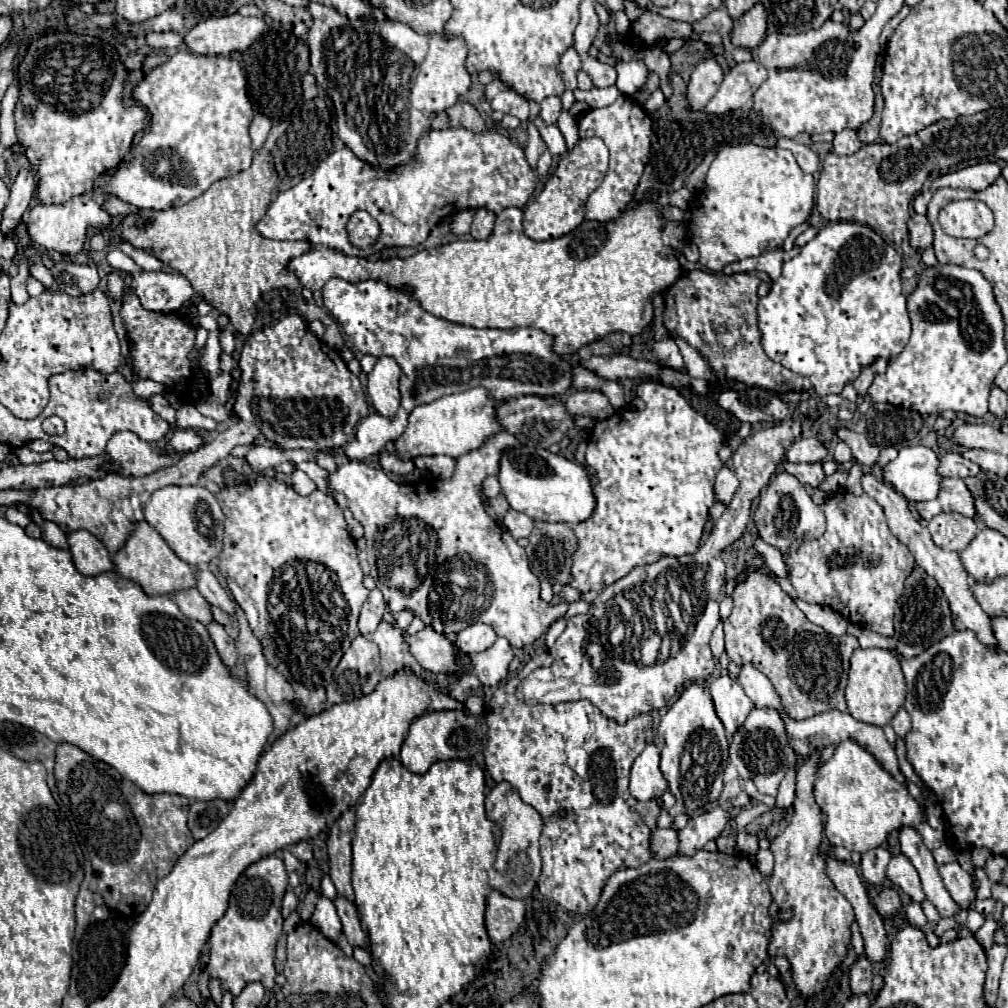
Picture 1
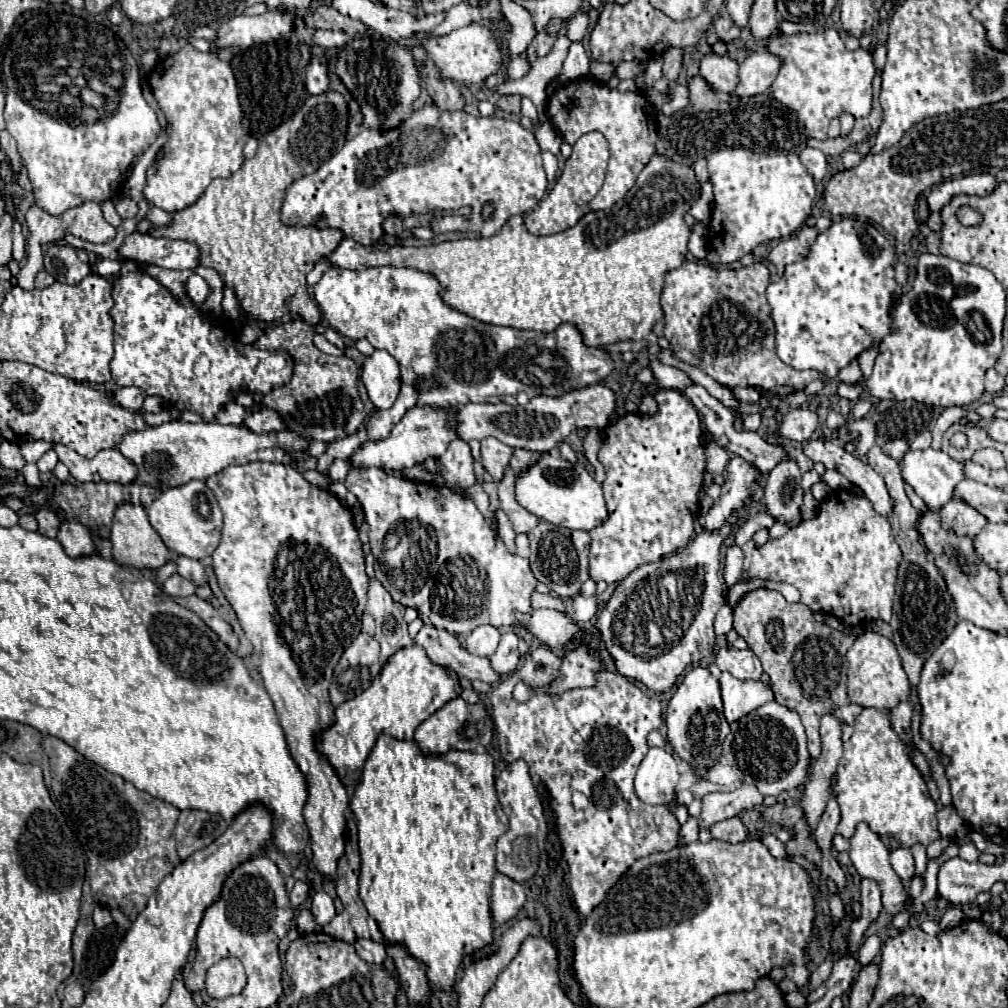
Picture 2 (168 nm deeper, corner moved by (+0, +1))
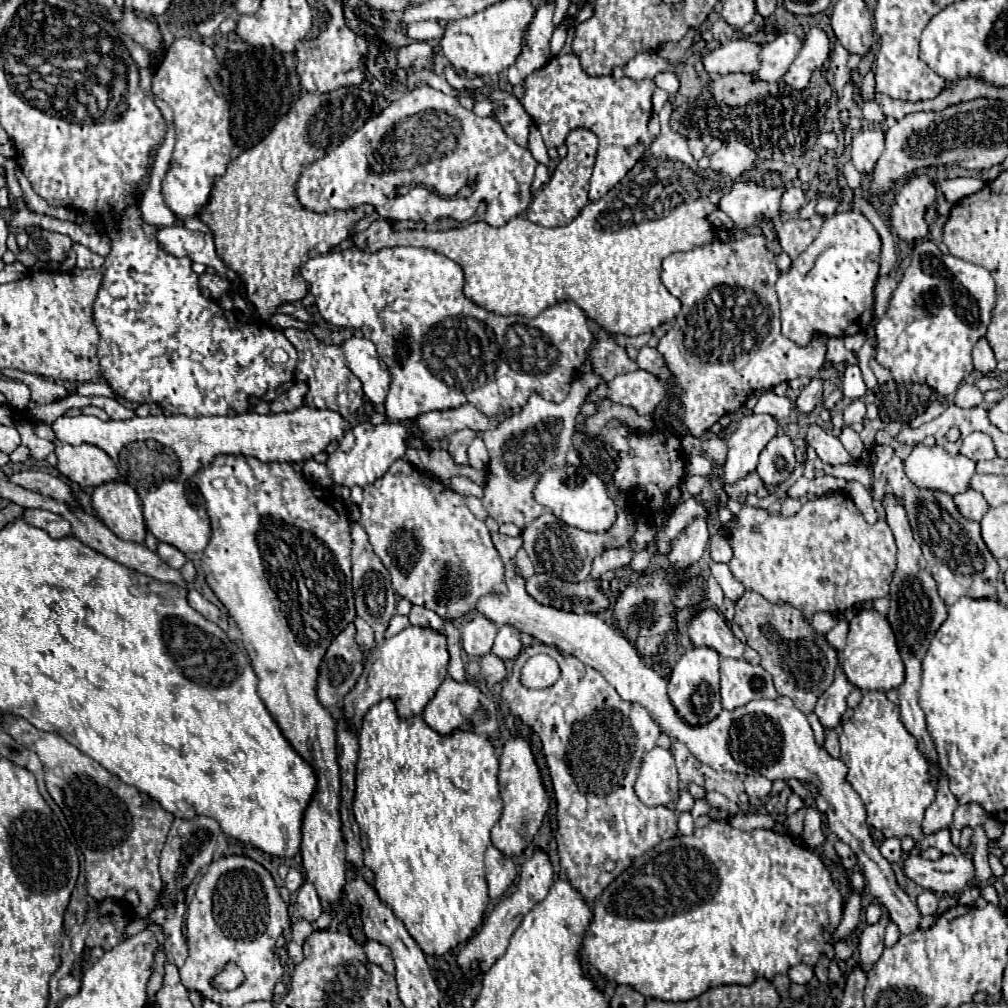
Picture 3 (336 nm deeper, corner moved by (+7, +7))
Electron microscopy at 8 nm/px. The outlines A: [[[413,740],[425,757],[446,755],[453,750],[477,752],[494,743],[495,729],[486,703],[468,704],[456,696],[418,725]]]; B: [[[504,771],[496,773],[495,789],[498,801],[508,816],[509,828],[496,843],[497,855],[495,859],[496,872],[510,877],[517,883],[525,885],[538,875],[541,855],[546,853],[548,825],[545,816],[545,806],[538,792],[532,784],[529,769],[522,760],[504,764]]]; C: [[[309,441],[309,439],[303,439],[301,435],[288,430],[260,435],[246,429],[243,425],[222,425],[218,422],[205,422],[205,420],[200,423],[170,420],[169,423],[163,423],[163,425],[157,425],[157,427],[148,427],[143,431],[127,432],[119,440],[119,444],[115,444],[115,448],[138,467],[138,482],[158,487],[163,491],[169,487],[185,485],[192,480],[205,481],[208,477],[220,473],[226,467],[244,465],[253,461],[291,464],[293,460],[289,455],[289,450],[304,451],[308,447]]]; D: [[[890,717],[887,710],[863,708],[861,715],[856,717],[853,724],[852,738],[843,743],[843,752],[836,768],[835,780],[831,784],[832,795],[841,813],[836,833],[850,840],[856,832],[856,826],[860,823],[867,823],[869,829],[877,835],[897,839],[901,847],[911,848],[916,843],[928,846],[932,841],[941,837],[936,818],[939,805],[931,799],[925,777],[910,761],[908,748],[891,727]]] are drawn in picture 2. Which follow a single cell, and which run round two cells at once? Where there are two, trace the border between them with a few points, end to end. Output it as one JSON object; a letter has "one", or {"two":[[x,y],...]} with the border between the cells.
{"A":"one","B":"one","C":"one","D":"one"}

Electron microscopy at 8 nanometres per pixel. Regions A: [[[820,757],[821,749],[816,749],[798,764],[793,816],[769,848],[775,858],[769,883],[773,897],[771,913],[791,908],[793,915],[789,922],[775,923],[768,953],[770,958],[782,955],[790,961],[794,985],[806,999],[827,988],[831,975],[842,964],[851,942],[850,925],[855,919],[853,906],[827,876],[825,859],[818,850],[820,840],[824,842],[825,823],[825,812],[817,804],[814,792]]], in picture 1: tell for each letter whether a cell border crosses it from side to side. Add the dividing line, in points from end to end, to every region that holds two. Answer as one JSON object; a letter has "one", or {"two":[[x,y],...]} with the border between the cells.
{"A":"one"}

